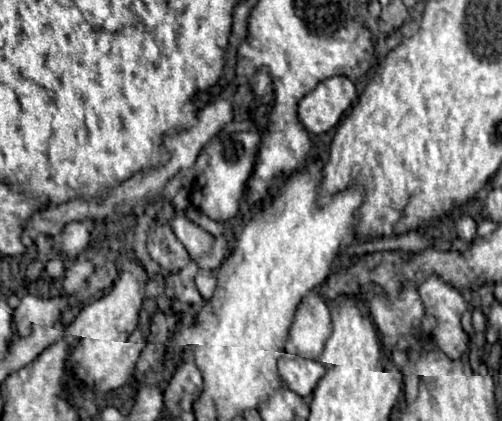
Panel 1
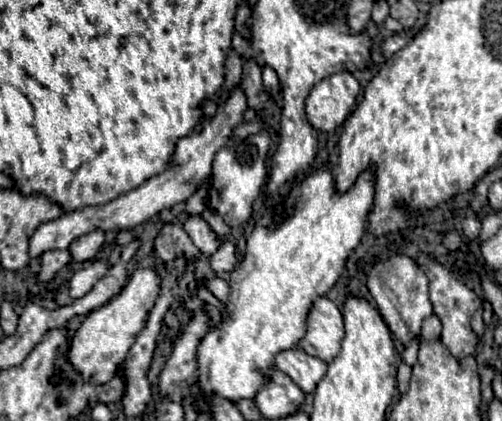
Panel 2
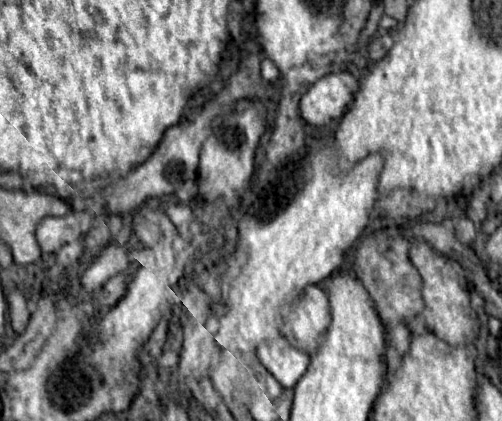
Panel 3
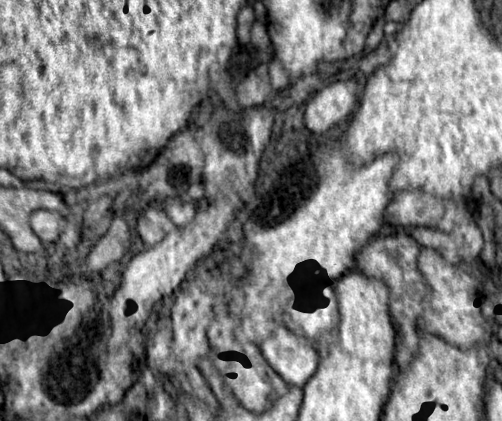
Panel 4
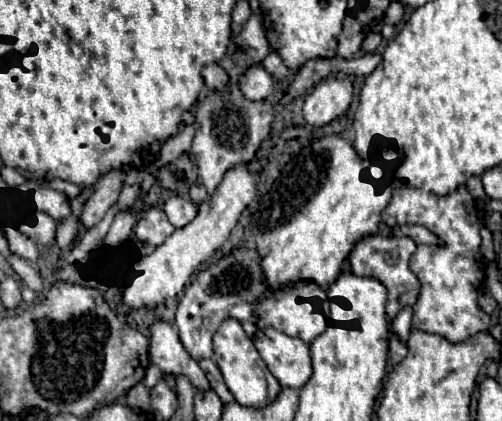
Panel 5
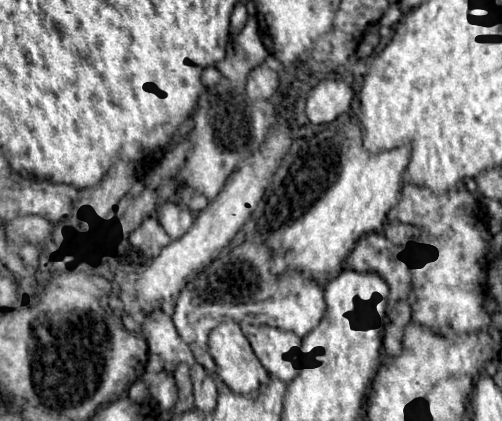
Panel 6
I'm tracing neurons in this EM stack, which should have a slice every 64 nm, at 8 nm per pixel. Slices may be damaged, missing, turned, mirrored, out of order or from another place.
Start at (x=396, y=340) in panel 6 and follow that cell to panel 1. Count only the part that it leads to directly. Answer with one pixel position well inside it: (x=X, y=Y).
(x=412, y=384)

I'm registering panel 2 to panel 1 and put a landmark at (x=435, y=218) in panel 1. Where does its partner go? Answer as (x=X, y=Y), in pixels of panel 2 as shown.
(x=439, y=214)

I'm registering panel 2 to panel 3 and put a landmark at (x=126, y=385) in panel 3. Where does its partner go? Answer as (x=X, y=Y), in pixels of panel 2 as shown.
(x=118, y=376)

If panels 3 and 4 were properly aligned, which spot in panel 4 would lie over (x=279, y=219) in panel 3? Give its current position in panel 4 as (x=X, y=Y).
(x=285, y=222)

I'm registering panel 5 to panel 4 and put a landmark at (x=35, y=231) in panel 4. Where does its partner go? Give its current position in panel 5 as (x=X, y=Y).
(x=32, y=235)

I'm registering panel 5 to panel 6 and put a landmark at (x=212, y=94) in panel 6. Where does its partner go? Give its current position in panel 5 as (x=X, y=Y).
(x=210, y=90)

